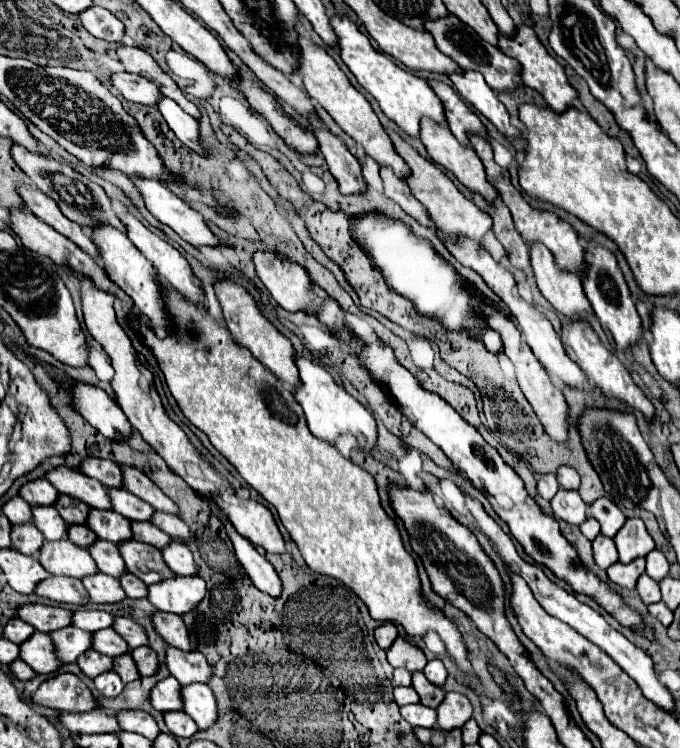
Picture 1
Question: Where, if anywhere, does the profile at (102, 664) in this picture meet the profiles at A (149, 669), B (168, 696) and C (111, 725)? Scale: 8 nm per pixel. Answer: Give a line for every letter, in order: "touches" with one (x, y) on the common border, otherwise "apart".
A: apart
B: apart
C: apart

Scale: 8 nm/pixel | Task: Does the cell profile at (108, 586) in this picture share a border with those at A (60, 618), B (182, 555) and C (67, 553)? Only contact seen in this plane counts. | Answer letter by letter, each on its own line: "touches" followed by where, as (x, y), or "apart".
A: apart
B: apart
C: touches (90, 575)

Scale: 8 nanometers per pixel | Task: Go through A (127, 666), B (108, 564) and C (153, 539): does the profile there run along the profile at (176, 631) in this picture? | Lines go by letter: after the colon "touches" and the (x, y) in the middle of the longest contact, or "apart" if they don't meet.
A: apart
B: apart
C: apart

